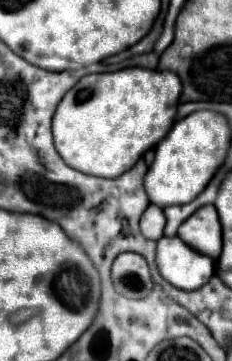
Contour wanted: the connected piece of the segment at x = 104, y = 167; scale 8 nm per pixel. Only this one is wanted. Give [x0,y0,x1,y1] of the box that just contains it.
[52,67,180,179]

